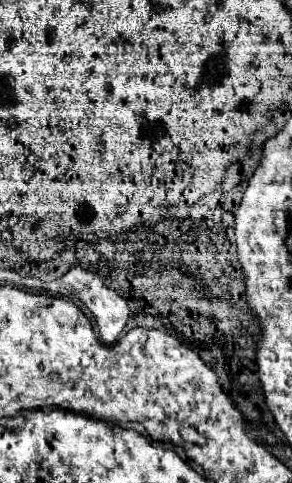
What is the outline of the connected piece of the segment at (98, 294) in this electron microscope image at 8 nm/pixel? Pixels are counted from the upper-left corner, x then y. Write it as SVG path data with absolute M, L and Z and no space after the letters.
M80 266L70 268L60 280L46 282L46 284L40 282L40 290L58 292L58 294L68 296L68 298L78 298L78 300L94 314L94 318L96 318L96 322L98 322L100 338L102 338L102 342L106 342L106 344L112 344L112 342L118 340L118 336L120 336L120 332L124 330L126 320L128 320L128 316L130 316L130 310L128 310L126 300L124 300L122 296L118 296L114 290L110 290L108 286L104 286L104 282L102 282L102 278L100 278L98 274L88 272L88 270L80 268Z

